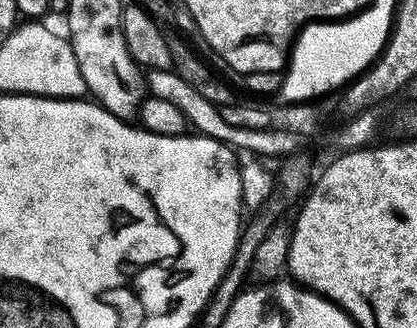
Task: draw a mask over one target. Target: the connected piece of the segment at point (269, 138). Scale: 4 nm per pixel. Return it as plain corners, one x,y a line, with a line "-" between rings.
150,70
147,75
147,91
150,96
155,98
166,99
171,101
177,109
185,114
188,122
196,128
198,132
212,139
217,139
236,150
249,149
253,150
258,157
264,155
279,155
278,157
288,157
298,150
298,136
291,133
281,132
274,129
243,129
239,125
227,125
227,121
223,121
221,116
221,107
216,103
212,103
205,96
204,90
195,85
187,85
187,81
183,81
183,77
178,75
176,70
167,71

